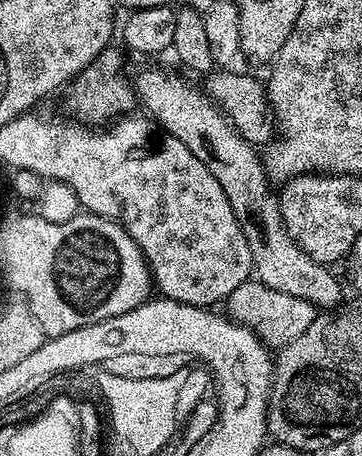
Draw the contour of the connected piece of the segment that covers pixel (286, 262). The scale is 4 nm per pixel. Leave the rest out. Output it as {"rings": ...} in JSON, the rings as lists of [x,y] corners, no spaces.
{"rings":[[[148,68],[145,72],[134,76],[134,91],[142,108],[144,104],[145,110],[148,111],[145,113],[164,131],[181,140],[190,150],[190,154],[194,154],[194,158],[198,158],[207,166],[210,174],[218,178],[218,186],[222,186],[230,202],[230,210],[234,210],[234,218],[238,218],[238,226],[242,226],[242,234],[246,234],[246,242],[250,242],[255,279],[270,286],[270,290],[282,290],[286,294],[294,294],[294,298],[306,298],[306,302],[313,304],[317,310],[340,307],[346,293],[340,289],[339,282],[332,277],[333,269],[314,262],[314,258],[310,258],[308,251],[300,247],[296,239],[286,230],[280,213],[280,201],[274,188],[272,192],[271,186],[273,185],[270,183],[268,173],[264,171],[261,153],[245,136],[240,135],[240,131],[228,121],[223,111],[212,103],[212,97],[197,85],[196,88],[190,81],[183,80],[182,77],[175,76],[174,73],[167,72],[164,68]]]}

